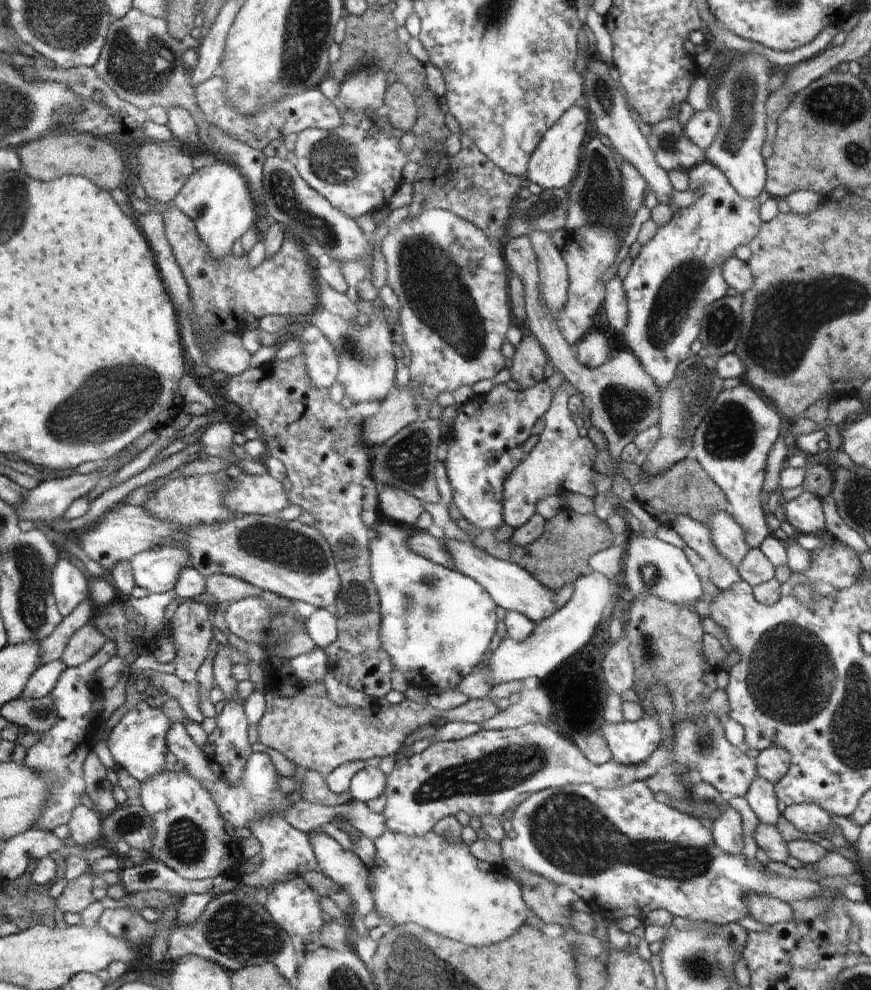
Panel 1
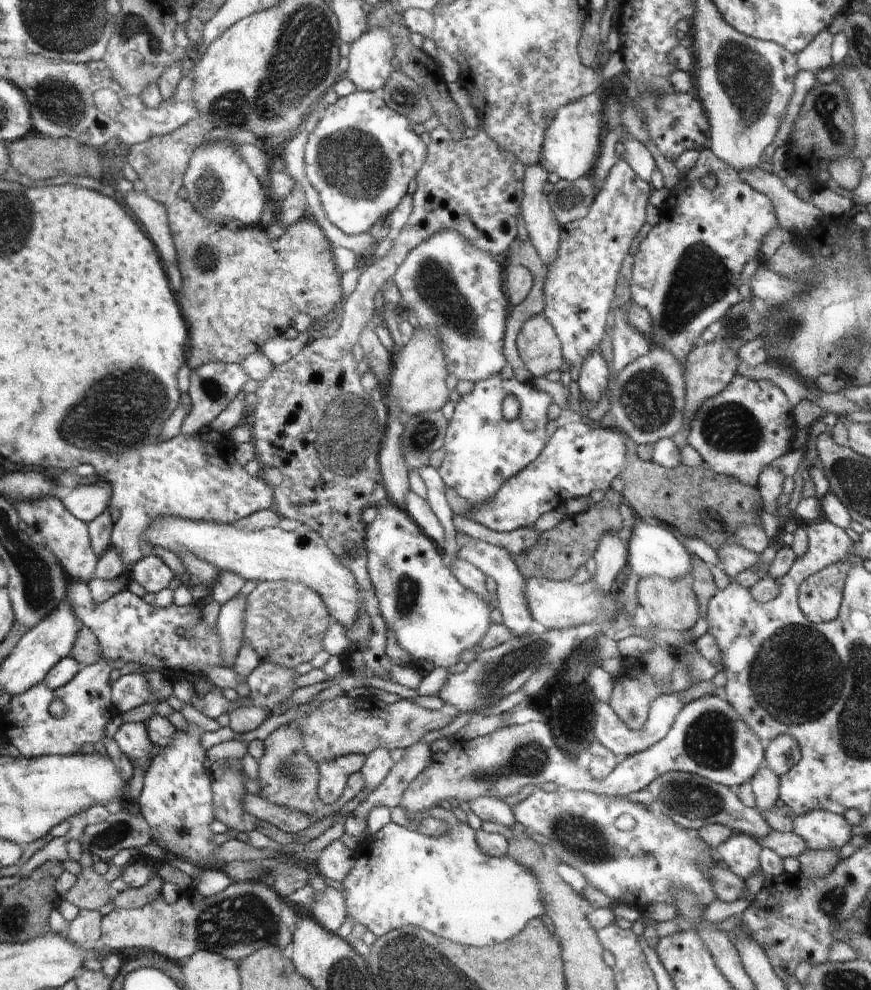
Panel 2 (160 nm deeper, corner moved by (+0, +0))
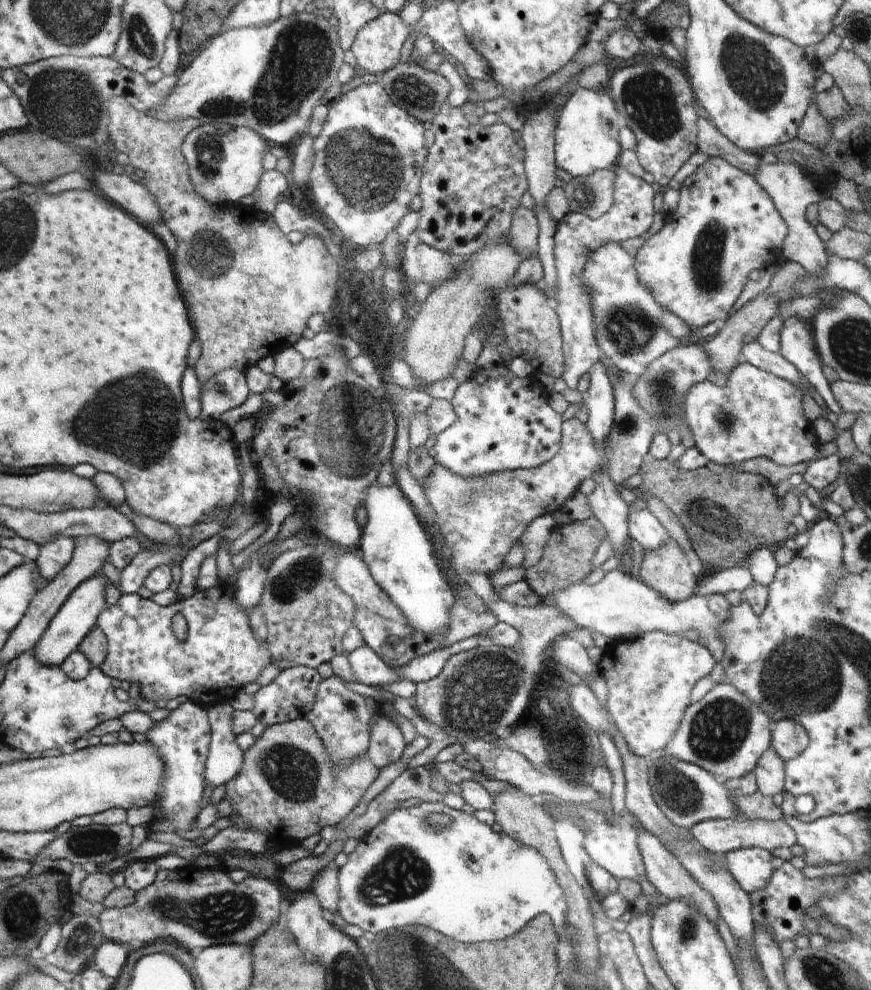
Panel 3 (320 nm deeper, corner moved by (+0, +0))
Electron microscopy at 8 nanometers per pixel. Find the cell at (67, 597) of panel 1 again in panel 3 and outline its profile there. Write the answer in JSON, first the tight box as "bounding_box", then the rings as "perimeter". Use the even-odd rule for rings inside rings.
{"bounding_box":[96,579,273,708],"perimeter":[[[219,579],[214,586],[207,589],[196,588],[192,596],[177,599],[167,607],[161,607],[138,593],[122,594],[118,604],[104,608],[96,618],[96,627],[101,628],[107,638],[107,653],[99,666],[100,670],[116,681],[138,683],[141,688],[140,696],[152,702],[168,701],[184,694],[190,701],[209,708],[216,704],[218,698],[230,700],[235,695],[232,692],[258,680],[260,672],[273,661],[269,644],[254,634],[250,616],[238,604],[233,590],[233,585]],[[174,614],[186,616],[186,622],[190,624],[190,636],[186,636],[186,640],[178,640],[172,632]]]}

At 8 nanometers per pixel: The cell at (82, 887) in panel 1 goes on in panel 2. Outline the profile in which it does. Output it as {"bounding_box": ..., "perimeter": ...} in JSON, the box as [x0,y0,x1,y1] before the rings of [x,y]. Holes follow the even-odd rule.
{"bounding_box":[66,848,114,911],"perimeter":[[[83,848],[78,861],[82,866],[82,873],[77,876],[75,884],[66,895],[67,901],[80,909],[99,911],[114,895],[104,875],[99,875],[93,870],[92,865],[95,861],[91,853]]]}

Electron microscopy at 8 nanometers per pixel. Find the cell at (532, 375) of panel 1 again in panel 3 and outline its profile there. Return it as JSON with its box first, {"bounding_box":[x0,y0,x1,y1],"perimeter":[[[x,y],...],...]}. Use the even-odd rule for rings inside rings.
{"bounding_box":[496,282,565,379],"perimeter":[[[525,282],[506,285],[496,293],[496,302],[500,312],[501,332],[504,333],[505,343],[513,354],[527,360],[536,368],[536,372],[545,372],[556,379],[560,377],[565,358],[559,318],[552,300],[539,284]]]}

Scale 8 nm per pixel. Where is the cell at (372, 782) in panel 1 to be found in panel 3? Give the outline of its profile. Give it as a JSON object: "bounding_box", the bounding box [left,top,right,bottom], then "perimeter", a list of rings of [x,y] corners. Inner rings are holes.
{"bounding_box":[369,713,407,768],"perimeter":[[[378,713],[369,727],[369,759],[382,768],[396,762],[407,747],[397,723]]]}

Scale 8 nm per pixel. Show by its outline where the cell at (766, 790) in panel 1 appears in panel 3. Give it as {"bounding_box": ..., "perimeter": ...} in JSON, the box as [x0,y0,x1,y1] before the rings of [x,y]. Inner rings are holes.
{"bounding_box":[753,747,785,797],"perimeter":[[[772,747],[759,758],[753,771],[757,780],[757,790],[767,797],[784,791],[785,762]]]}

